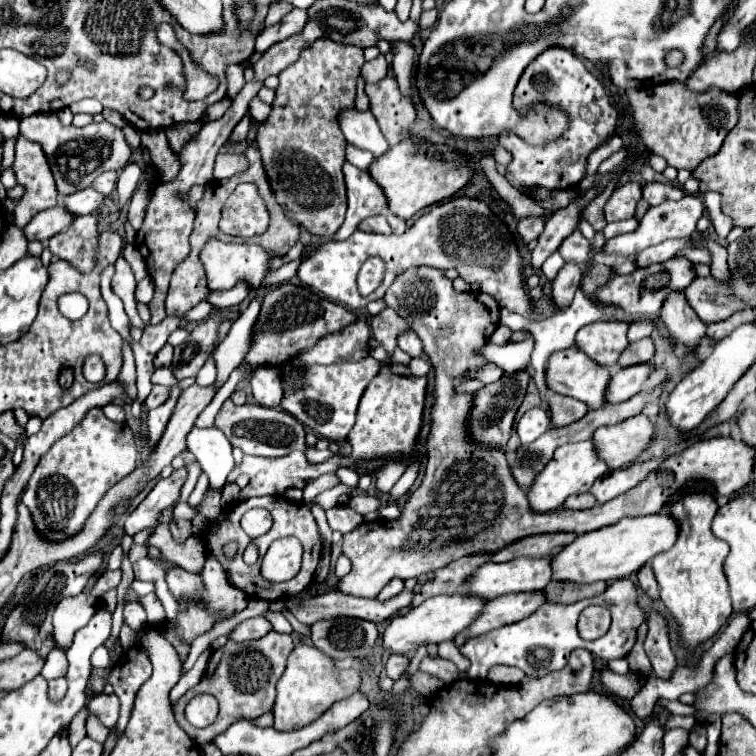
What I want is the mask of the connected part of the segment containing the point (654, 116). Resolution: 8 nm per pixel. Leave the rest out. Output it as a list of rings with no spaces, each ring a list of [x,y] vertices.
[[[664,82],[654,88],[654,96],[648,96],[644,90],[632,90],[626,94],[630,100],[630,108],[632,108],[634,132],[642,138],[642,142],[652,154],[666,158],[666,162],[678,170],[680,168],[696,170],[704,158],[714,156],[720,150],[726,134],[738,124],[738,98],[720,88],[710,88],[706,92],[694,92],[684,82]]]

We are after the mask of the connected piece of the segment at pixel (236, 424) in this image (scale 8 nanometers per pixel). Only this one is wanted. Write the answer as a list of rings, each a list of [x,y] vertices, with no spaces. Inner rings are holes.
[[[228,398],[222,404],[214,426],[226,434],[226,438],[230,440],[232,446],[240,448],[244,454],[250,454],[250,456],[276,458],[276,456],[286,456],[290,450],[306,450],[308,448],[308,444],[304,440],[304,436],[306,436],[304,426],[294,416],[284,412],[282,408],[266,408],[260,404],[236,406]]]

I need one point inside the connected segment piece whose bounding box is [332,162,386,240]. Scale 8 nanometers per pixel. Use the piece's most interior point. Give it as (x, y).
(364, 199)

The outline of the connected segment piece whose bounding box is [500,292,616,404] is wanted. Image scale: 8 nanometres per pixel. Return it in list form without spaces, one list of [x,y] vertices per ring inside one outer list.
[[[576,292],[574,296],[574,302],[570,308],[566,308],[564,312],[556,312],[554,316],[546,318],[546,320],[532,321],[525,319],[524,317],[510,312],[506,308],[500,309],[500,324],[506,325],[513,332],[517,331],[517,327],[524,327],[526,330],[532,332],[534,337],[534,350],[532,350],[532,360],[530,360],[530,366],[534,366],[534,372],[532,372],[532,378],[540,390],[540,396],[542,396],[542,402],[546,404],[546,398],[548,398],[548,386],[544,386],[544,362],[548,360],[548,356],[554,352],[554,350],[562,350],[562,348],[568,348],[574,344],[574,336],[576,332],[580,330],[580,326],[584,326],[586,322],[596,322],[596,320],[610,320],[616,312],[616,306],[610,306],[610,304],[594,304],[590,302],[582,292]]]

